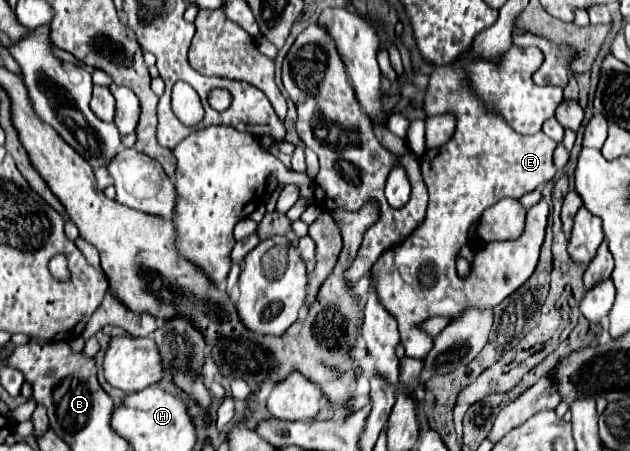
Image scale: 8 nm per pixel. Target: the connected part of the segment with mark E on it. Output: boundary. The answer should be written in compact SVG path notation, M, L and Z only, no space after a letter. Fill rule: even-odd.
M461 66L433 70L423 110L427 118L441 114L455 116L455 134L443 146L427 150L421 158L421 172L429 190L429 208L423 224L415 228L403 244L383 252L385 264L381 254L369 270L381 306L391 312L399 324L405 348L431 346L431 336L417 328L421 320L433 316L457 320L467 308L491 310L531 276L545 238L549 204L541 200L531 206L525 216L525 208L513 198L535 190L557 172L551 160L557 144L543 132L535 136L515 134L501 116L487 114L471 94ZM475 220L479 220L477 236L483 248L473 254L469 276L461 278L455 270L455 254L459 254L459 246L467 242L467 230Z

